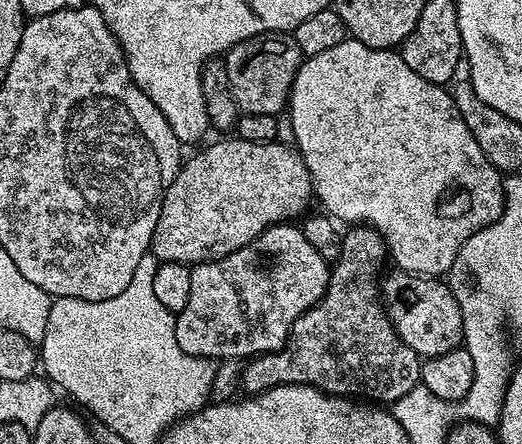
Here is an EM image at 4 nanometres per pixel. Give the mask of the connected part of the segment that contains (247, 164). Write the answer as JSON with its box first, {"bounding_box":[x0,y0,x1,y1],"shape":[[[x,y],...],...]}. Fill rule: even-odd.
{"bounding_box":[149,138,314,266],"shape":[[[231,138],[207,143],[203,152],[187,159],[178,170],[178,176],[168,186],[160,206],[160,218],[156,218],[156,230],[152,230],[149,255],[163,264],[176,262],[193,266],[219,260],[252,242],[273,224],[294,222],[307,211],[314,196],[314,184],[302,156],[290,146],[271,142],[248,142]]]}

